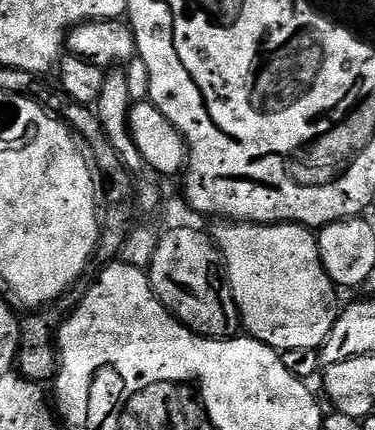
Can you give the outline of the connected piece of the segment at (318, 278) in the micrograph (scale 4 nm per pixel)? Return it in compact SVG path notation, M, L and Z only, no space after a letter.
M219 223L216 225L219 226L215 229L213 241L221 254L221 260L225 266L227 284L231 286L231 294L235 300L236 307L239 309L242 328L250 336L254 337L256 341L265 343L270 349L276 351L292 349L293 347L313 347L318 349L320 345L323 345L337 316L337 304L335 305L337 287L329 279L329 275L319 258L319 243L316 234L301 225L248 225L246 223Z

